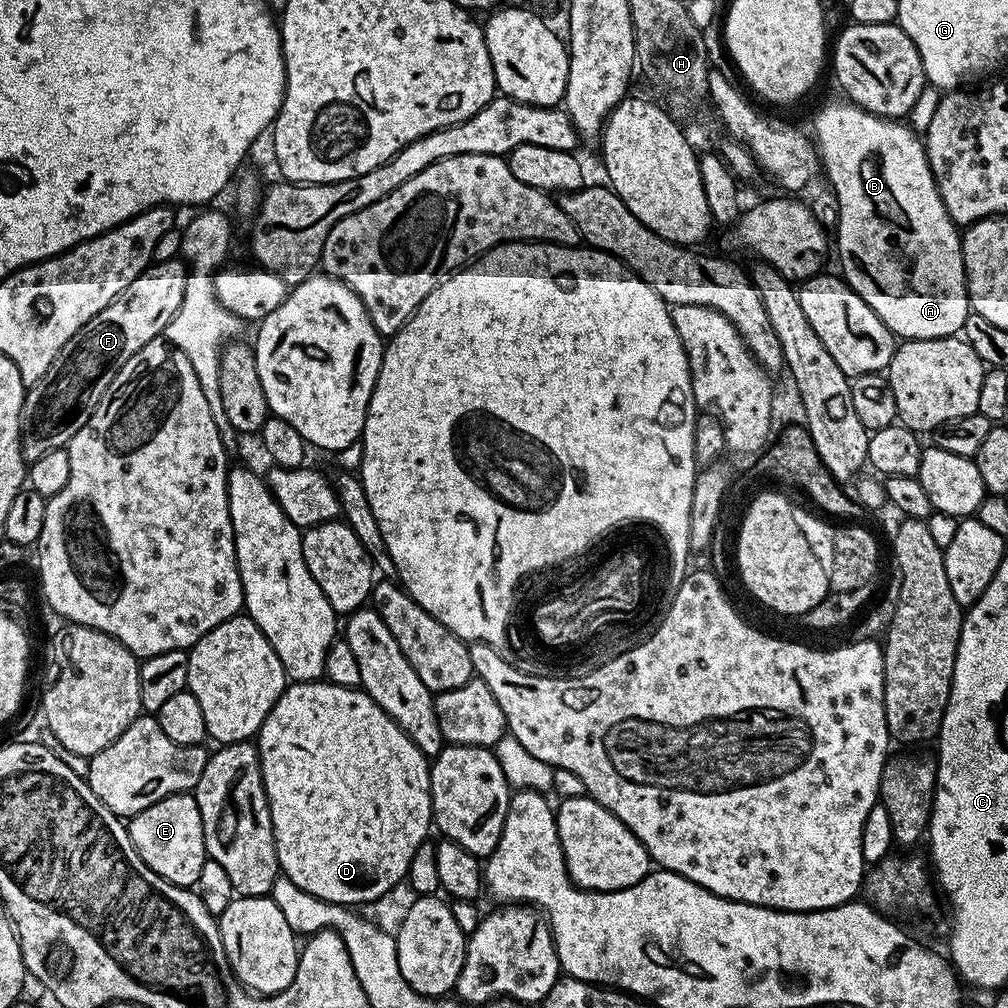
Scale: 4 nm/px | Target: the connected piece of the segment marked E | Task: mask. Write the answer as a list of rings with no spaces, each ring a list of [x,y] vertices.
[[[181,794],[178,796],[167,796],[154,806],[142,810],[137,816],[131,817],[126,824],[128,837],[138,850],[142,862],[154,870],[156,876],[162,877],[168,884],[175,884],[178,888],[191,889],[199,885],[201,876],[205,875],[204,860],[206,864],[206,853],[204,851],[204,813],[200,811],[200,804],[195,795]]]

